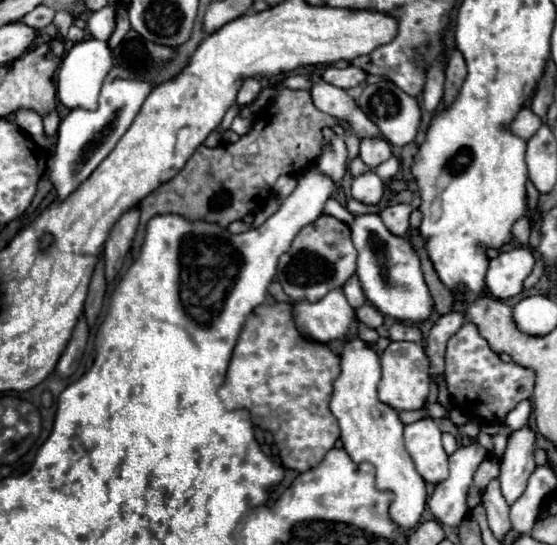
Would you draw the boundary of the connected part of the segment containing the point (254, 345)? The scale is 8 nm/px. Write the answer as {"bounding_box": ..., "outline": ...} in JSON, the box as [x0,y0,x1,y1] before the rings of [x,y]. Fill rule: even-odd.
{"bounding_box":[218,303,340,473],"outline":[[[290,303],[260,305],[240,333],[226,383],[218,395],[227,410],[244,407],[250,411],[254,425],[272,431],[284,467],[302,473],[314,467],[340,437],[338,421],[328,407],[334,375],[338,375],[338,355],[298,333]]]}

